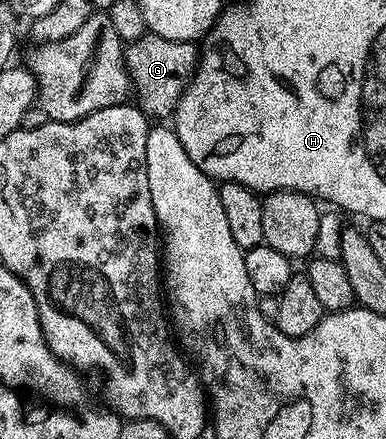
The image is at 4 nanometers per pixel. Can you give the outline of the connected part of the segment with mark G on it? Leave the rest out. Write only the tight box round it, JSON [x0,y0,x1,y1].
[125,31,197,118]

